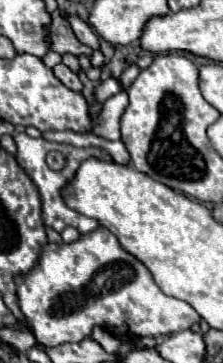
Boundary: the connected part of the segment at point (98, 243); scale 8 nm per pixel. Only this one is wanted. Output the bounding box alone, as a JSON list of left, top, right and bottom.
[16,228,192,346]

